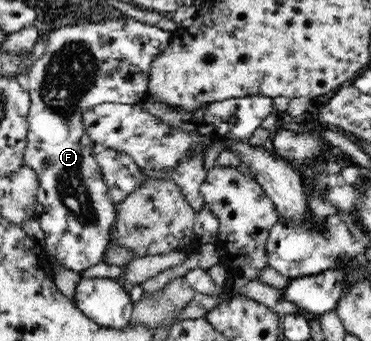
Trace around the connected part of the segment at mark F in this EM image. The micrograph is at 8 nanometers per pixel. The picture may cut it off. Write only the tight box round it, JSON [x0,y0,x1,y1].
[24,17,171,273]

